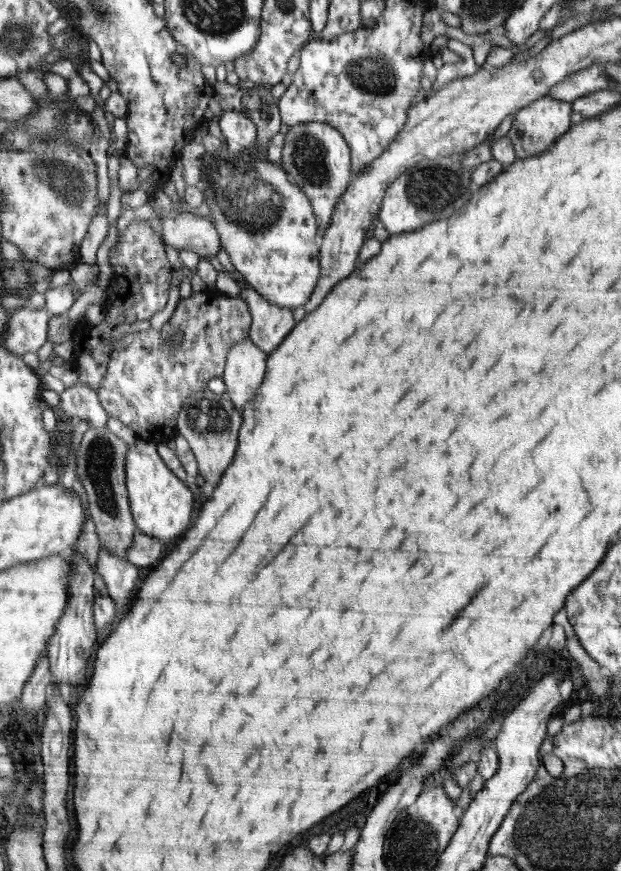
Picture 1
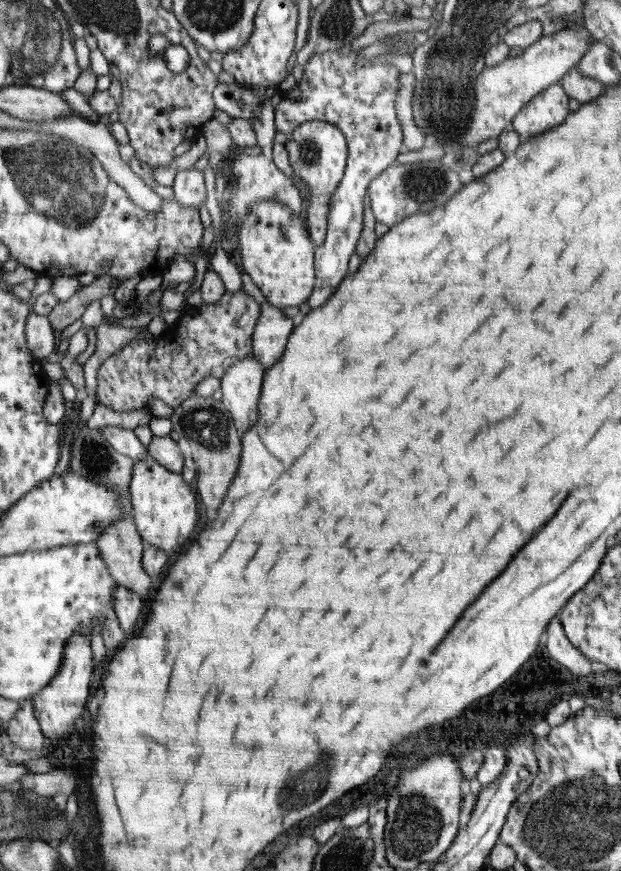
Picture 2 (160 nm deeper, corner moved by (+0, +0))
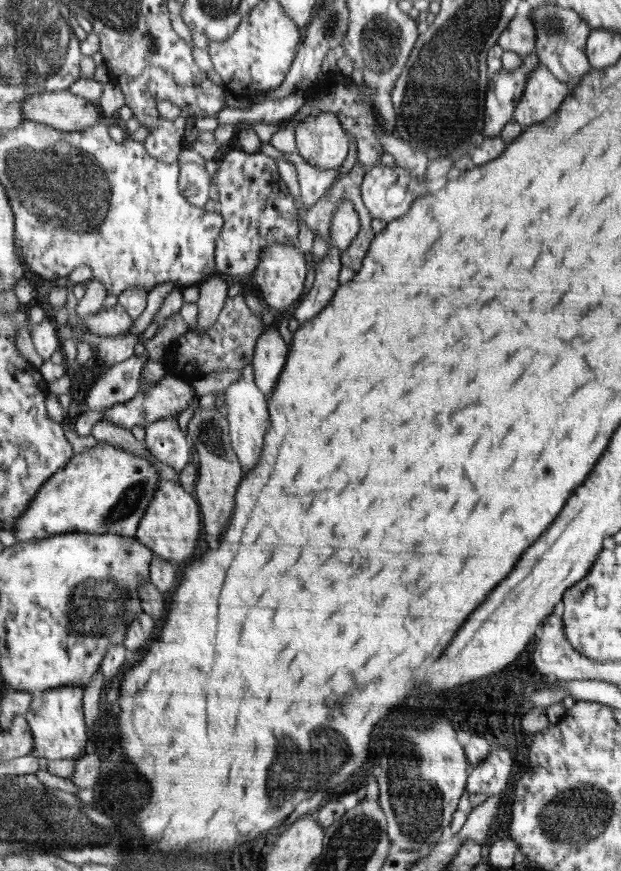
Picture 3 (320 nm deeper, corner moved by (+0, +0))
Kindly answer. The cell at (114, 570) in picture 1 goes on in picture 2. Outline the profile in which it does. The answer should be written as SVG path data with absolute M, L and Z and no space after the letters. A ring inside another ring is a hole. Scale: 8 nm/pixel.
M119 583L113 604L122 630L125 634L134 634L136 624L142 616L142 610L144 610L144 604L142 604L140 597Z

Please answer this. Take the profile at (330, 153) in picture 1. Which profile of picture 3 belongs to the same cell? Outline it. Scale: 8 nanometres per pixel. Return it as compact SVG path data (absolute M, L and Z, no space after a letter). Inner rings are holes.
M333 112L308 115L295 128L298 154L312 166L338 169L348 156L348 136Z

